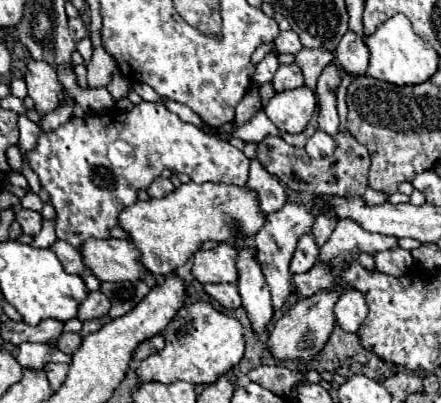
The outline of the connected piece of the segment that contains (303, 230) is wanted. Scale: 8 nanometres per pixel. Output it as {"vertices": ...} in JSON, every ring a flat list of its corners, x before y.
{"vertices":[[287,202,279,212,267,214,267,222,265,226,255,234,255,246,259,252,259,264,261,264,261,272,271,288,271,296,273,296,273,308,281,310,285,306,287,296,291,294,291,282,289,282,289,262,291,256,295,252,295,246,299,242,299,238,303,234,309,234,315,222,315,214,313,214,313,206,311,204,299,204,299,202]]}

